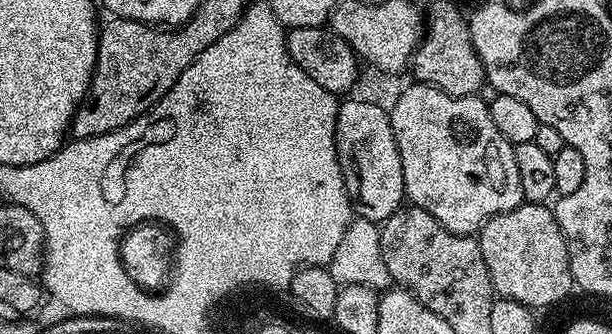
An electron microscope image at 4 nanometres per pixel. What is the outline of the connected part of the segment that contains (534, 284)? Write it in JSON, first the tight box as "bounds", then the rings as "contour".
{"bounds":[476,201,575,309],"contour":[[[524,201],[508,213],[493,215],[483,223],[476,238],[484,253],[484,265],[488,265],[490,284],[501,298],[539,309],[560,302],[570,290],[575,290],[566,238],[546,203]]]}

